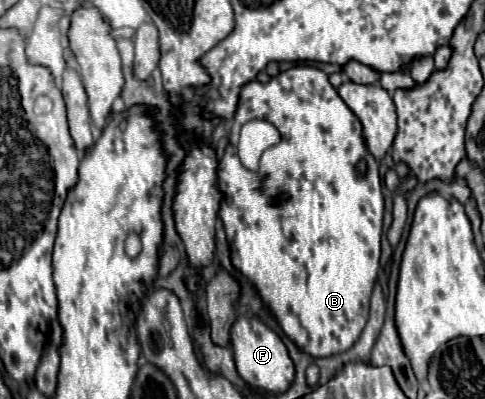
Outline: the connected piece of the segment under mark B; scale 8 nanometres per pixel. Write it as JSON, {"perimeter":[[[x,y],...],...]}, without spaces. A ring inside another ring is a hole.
{"perimeter":[[[295,65],[275,77],[271,77],[267,83],[259,83],[259,81],[249,81],[241,87],[239,93],[239,103],[237,103],[237,111],[235,111],[235,119],[231,125],[231,133],[229,133],[229,145],[225,149],[223,159],[219,161],[217,167],[217,189],[221,191],[223,199],[221,199],[221,209],[219,209],[219,217],[223,221],[227,241],[231,245],[231,261],[237,267],[237,271],[241,275],[245,275],[257,289],[259,289],[259,297],[263,299],[265,307],[269,309],[269,313],[277,319],[277,323],[281,325],[283,333],[303,351],[309,353],[311,357],[331,357],[337,353],[347,351],[361,335],[367,317],[369,317],[369,297],[377,279],[377,271],[379,271],[379,255],[381,255],[381,237],[383,228],[384,215],[384,197],[381,193],[381,177],[379,175],[379,163],[367,151],[365,139],[363,139],[363,127],[361,121],[357,119],[357,115],[345,105],[345,101],[339,97],[337,89],[329,83],[327,75],[323,71],[319,71],[317,67],[309,67],[309,65]],[[253,119],[261,119],[261,121],[269,121],[271,125],[277,127],[281,141],[273,147],[269,147],[263,153],[263,161],[257,173],[249,171],[243,167],[243,163],[237,157],[237,139],[239,139],[239,131],[247,121]],[[359,159],[364,159],[368,164],[368,171],[364,175],[357,175],[355,165]]]}

